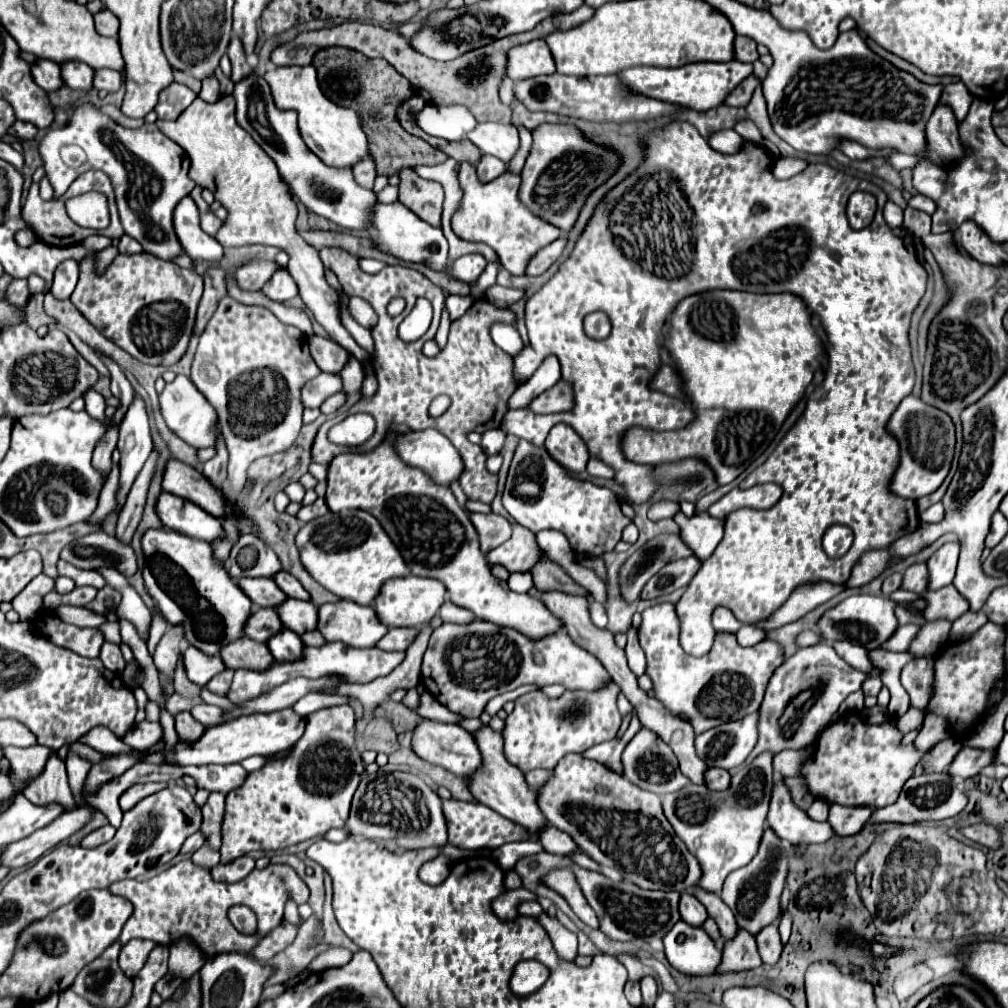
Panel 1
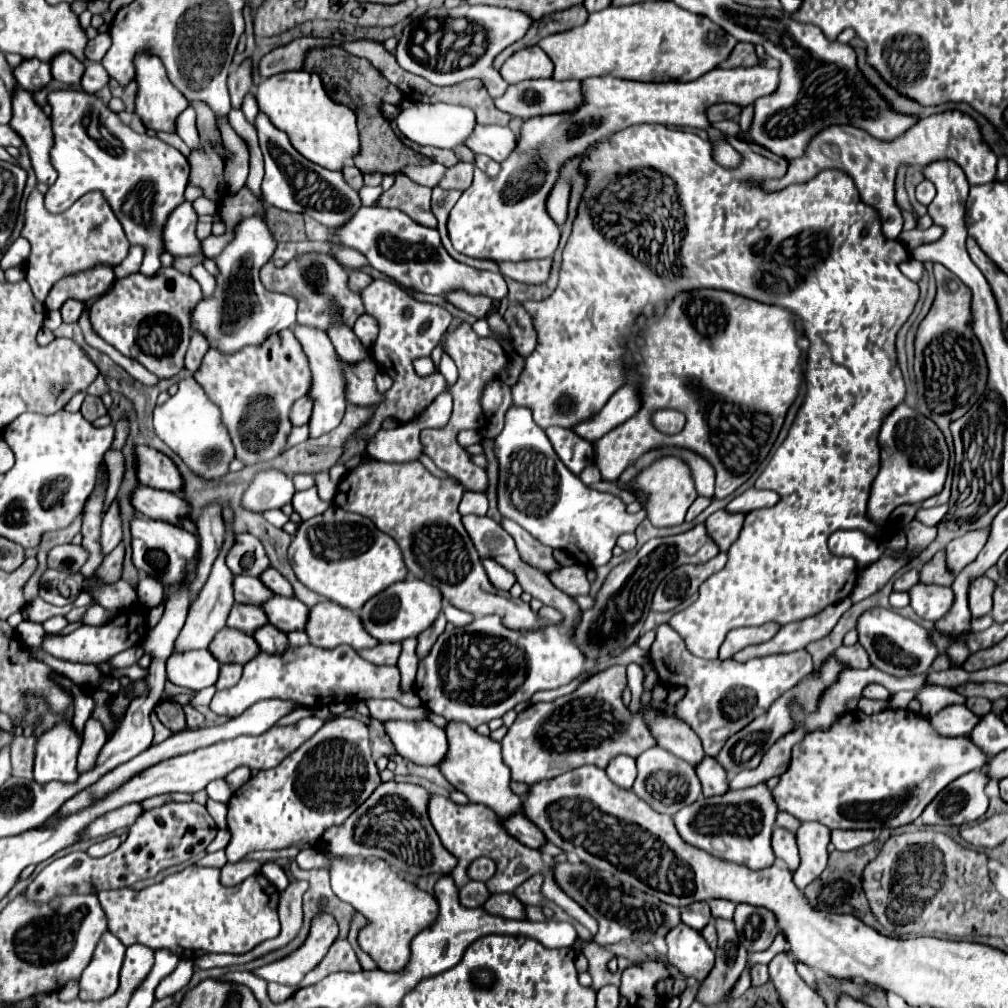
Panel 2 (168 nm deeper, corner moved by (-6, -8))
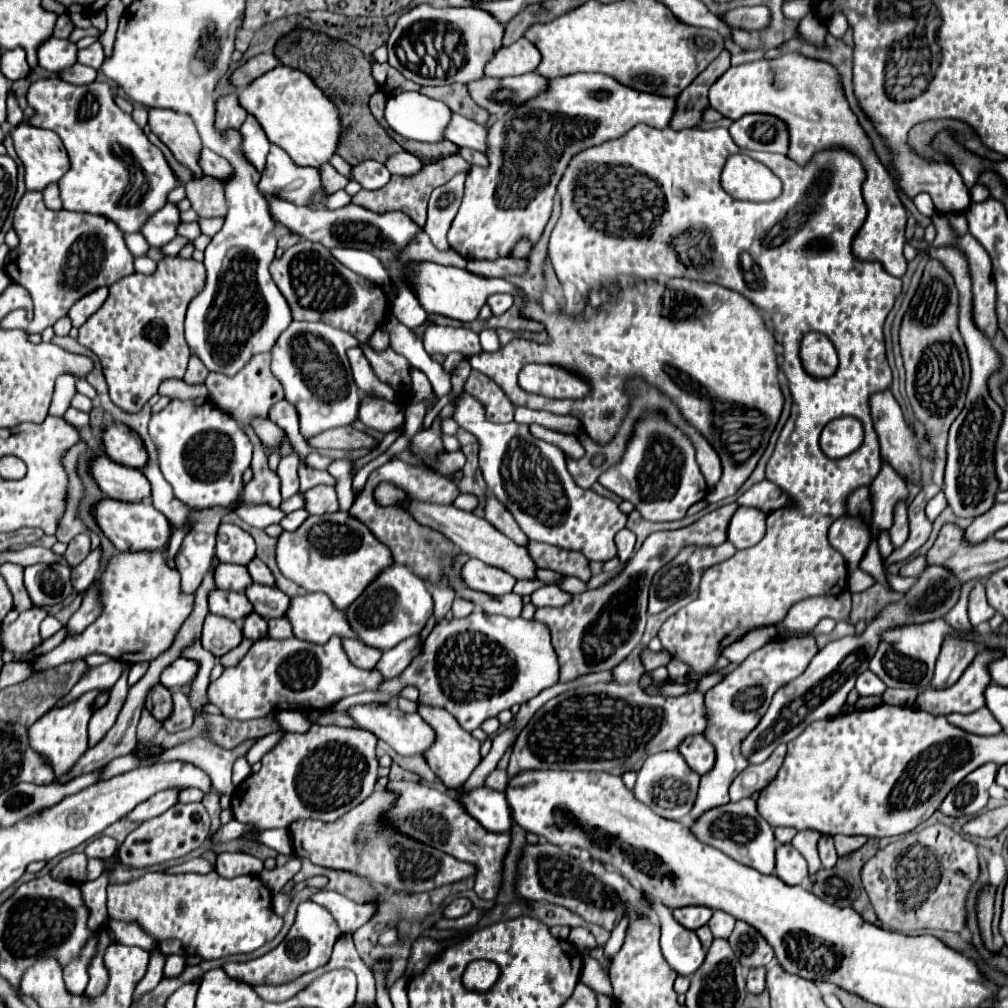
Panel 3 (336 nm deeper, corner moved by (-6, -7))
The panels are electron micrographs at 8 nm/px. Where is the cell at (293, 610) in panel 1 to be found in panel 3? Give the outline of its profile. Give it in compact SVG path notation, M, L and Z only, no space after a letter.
M251 583L245 589L247 599L253 605L253 611L259 613L263 619L273 619L273 617L283 617L283 611L287 611L289 597L283 595L277 587L267 587L259 583Z

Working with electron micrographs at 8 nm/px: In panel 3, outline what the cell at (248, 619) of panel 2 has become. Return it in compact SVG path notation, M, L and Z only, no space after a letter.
M213 589L213 591L209 591L207 601L209 601L209 611L211 613L223 615L231 621L243 621L253 611L247 597L243 593L237 593L237 591Z

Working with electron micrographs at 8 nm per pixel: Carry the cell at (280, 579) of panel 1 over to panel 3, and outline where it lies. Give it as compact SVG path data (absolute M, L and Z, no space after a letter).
M257 557L247 565L247 571L249 571L249 575L251 575L251 579L253 579L255 583L261 583L261 585L275 585L275 579L273 579L269 567L267 567L263 561L259 561Z

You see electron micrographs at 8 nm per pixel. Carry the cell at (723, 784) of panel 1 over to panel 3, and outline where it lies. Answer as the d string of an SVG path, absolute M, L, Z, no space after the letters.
M689 735L679 745L679 753L699 775L705 775L715 765L715 747L705 739L705 735Z

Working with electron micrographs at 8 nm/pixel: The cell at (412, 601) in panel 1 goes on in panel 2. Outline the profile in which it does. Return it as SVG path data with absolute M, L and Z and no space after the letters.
M403 580L391 584L385 592L379 592L379 596L375 596L361 608L359 616L367 632L371 632L371 636L379 638L381 642L403 642L405 638L417 636L419 632L427 630L435 622L441 612L441 602L441 592L435 590L431 584L423 580Z

